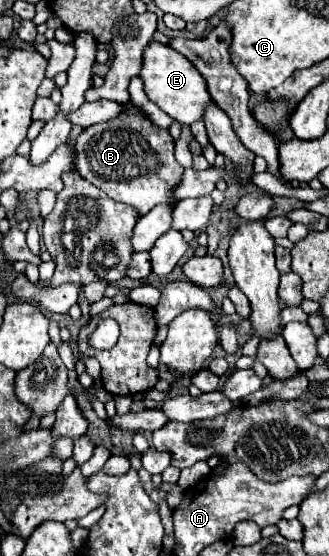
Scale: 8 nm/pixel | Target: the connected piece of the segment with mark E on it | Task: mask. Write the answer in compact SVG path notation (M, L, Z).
M152 41L144 49L144 65L142 65L140 77L144 81L144 91L146 91L148 99L154 101L172 119L176 119L184 125L192 125L194 121L202 121L206 105L212 103L210 93L206 89L206 81L200 75L200 71L182 53L174 51L168 45Z

